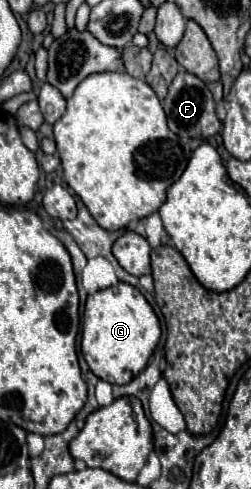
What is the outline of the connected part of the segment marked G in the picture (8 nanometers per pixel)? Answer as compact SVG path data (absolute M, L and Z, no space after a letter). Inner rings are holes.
M131 284L99 290L87 298L81 330L81 352L91 372L111 384L131 382L149 362L161 338L161 324L145 296Z

